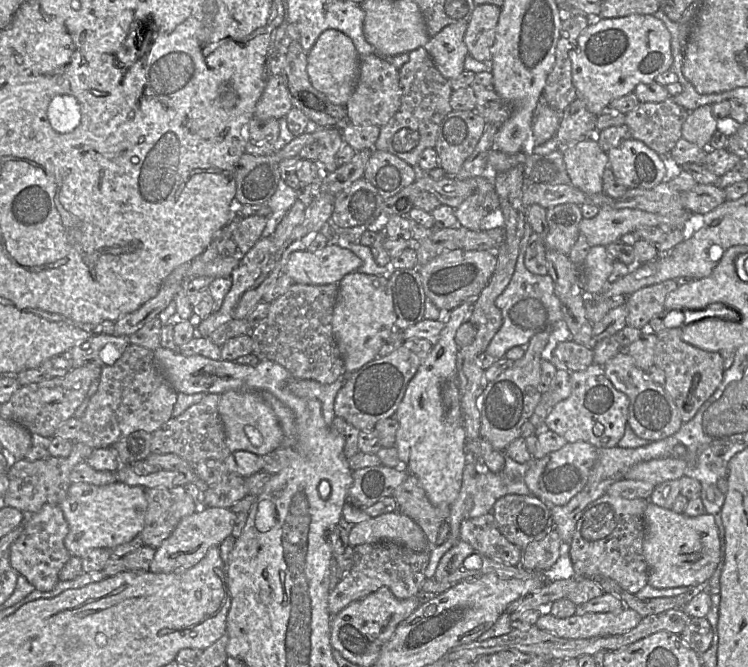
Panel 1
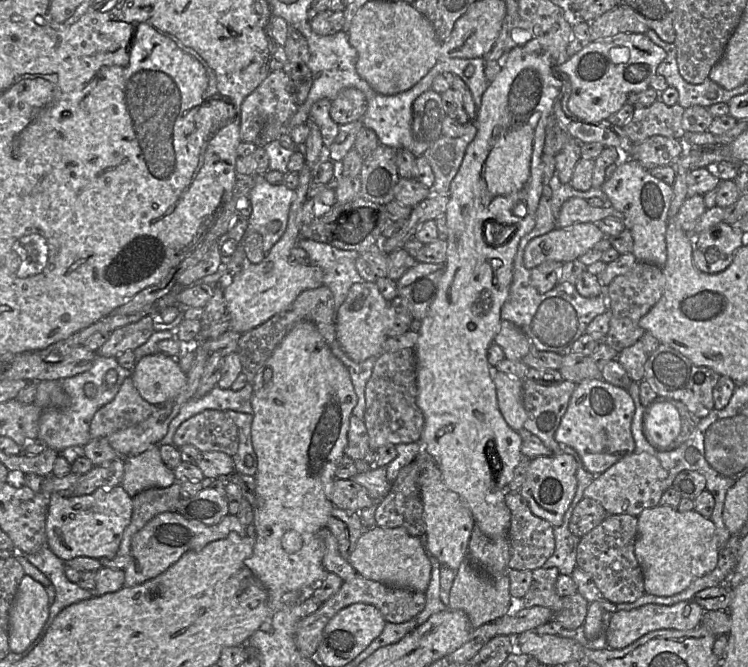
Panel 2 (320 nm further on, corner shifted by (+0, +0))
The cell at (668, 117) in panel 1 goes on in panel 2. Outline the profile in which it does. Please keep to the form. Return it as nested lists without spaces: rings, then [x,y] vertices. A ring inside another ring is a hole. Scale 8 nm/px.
[[[658,98],[648,107],[634,108],[632,118],[622,128],[634,144],[655,135],[683,141],[683,114],[684,108],[679,104],[668,106]]]

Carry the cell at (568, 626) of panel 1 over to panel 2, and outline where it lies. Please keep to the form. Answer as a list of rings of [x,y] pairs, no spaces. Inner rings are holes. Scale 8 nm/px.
[[[682,601],[673,605],[646,604],[631,610],[612,613],[606,629],[606,641],[610,649],[622,649],[640,637],[663,629],[691,630],[701,623],[704,609],[694,601]]]

